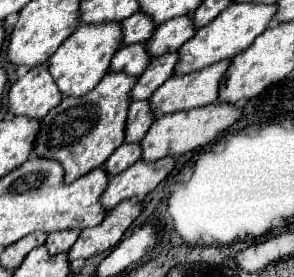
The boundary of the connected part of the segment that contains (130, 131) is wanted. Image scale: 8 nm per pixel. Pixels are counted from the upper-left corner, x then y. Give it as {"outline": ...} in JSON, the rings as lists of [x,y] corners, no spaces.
{"outline":[[[149,99],[145,101],[133,101],[129,109],[129,119],[127,119],[127,133],[125,141],[141,141],[147,135],[147,129],[155,121],[155,115],[151,111]]]}

